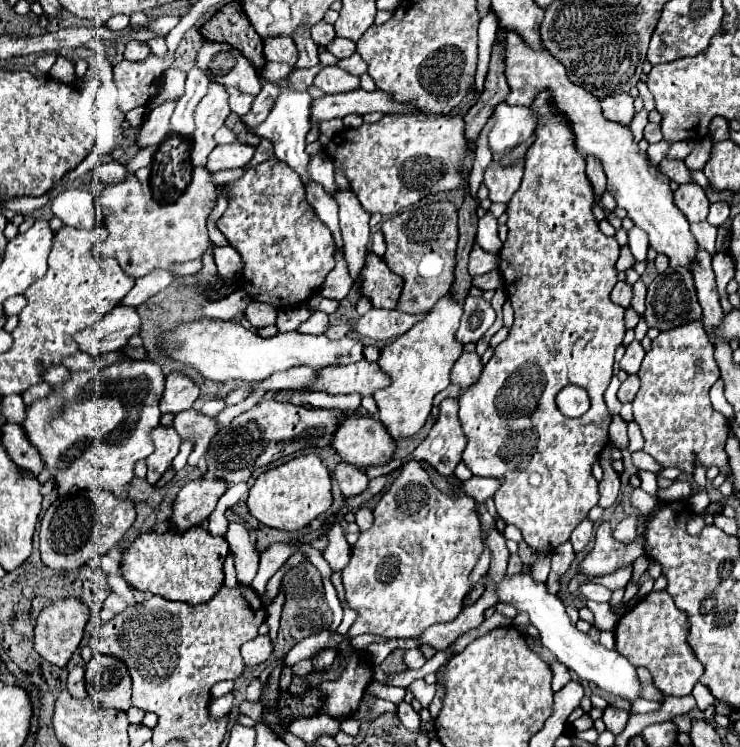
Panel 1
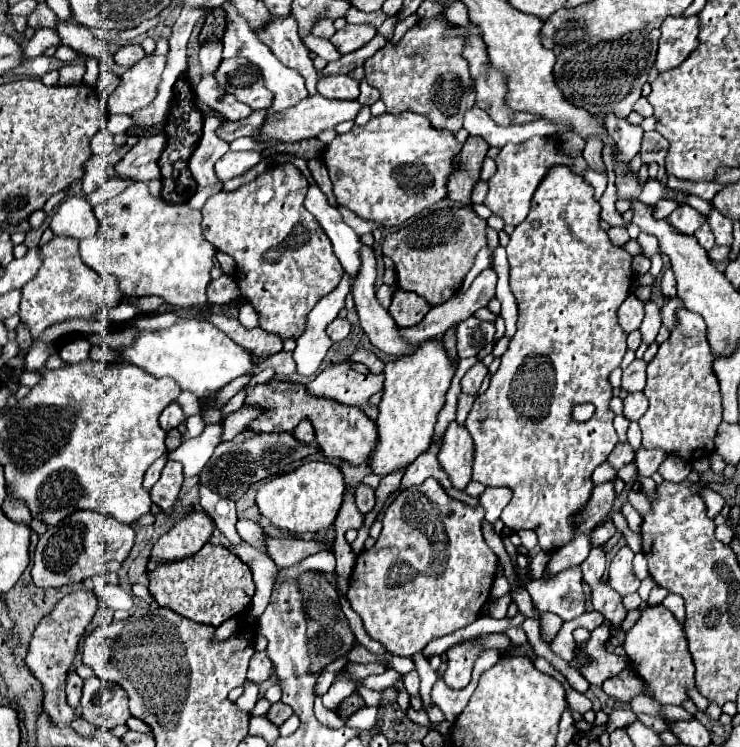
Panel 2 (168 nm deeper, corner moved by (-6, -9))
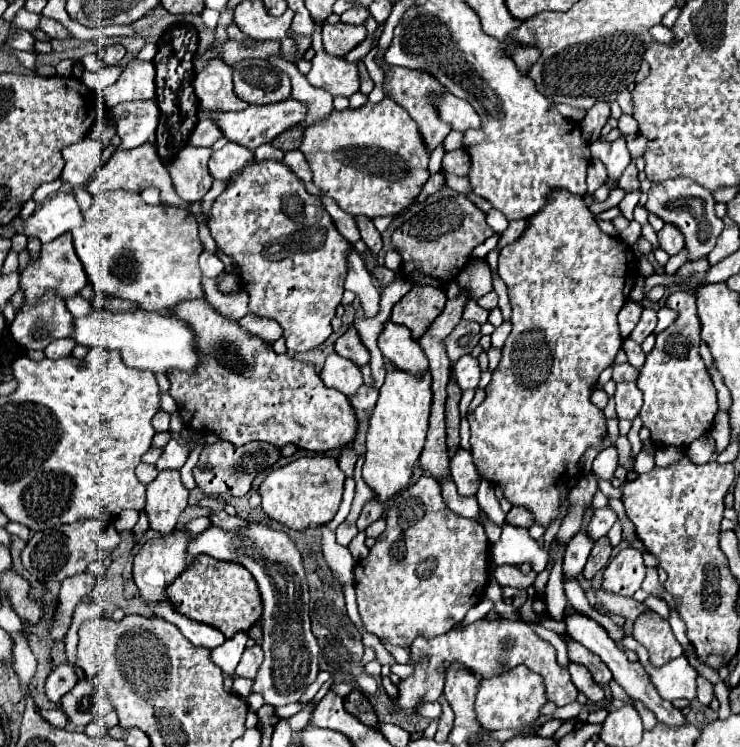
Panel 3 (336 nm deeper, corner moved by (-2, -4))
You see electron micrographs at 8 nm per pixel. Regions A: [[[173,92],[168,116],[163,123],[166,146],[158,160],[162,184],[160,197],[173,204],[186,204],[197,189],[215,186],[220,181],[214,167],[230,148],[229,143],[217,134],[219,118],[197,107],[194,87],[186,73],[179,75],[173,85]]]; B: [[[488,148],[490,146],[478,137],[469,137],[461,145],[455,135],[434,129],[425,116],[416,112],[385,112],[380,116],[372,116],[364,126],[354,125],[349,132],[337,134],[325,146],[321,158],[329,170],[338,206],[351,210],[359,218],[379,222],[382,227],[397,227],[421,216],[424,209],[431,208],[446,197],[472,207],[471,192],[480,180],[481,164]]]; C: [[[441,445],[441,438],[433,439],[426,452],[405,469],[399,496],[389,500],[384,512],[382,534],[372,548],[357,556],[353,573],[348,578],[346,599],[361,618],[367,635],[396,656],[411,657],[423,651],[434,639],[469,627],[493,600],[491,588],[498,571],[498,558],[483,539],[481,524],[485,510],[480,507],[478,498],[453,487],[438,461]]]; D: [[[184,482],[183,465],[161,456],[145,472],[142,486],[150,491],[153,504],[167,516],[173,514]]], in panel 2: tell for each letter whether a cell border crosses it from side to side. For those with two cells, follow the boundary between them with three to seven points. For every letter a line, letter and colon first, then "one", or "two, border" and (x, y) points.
A: two, border (204, 112), (200, 138), (188, 158), (187, 164), (196, 189)
B: two, border (462, 145), (453, 156), (449, 172), (445, 177), (446, 196)
C: two, border (400, 489), (421, 483), (428, 477), (432, 477), (450, 497), (472, 508), (480, 507)
D: two, border (167, 461), (162, 467), (159, 476), (149, 488), (150, 490)

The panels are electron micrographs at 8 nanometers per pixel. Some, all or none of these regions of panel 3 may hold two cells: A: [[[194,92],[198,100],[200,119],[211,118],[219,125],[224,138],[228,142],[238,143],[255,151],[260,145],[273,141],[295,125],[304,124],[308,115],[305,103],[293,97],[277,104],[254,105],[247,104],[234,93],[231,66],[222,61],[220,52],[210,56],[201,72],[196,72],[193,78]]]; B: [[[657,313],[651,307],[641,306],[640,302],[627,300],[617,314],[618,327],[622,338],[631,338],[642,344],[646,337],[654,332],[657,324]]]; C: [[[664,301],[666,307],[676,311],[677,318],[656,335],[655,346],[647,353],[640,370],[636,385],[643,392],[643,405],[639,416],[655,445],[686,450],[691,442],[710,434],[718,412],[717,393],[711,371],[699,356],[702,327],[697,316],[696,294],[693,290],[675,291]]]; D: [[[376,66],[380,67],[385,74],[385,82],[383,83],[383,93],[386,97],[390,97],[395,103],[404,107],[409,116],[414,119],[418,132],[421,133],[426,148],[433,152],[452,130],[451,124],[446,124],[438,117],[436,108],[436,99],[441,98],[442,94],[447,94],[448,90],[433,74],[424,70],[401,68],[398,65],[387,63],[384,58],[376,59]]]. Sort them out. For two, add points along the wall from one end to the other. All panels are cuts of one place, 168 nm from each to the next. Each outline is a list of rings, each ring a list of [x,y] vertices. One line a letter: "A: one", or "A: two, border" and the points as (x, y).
A: two, border (248, 105), (241, 110), (225, 112), (208, 113), (202, 109), (200, 110)
B: two, border (644, 308), (636, 325), (628, 335), (629, 337)
C: one
D: one

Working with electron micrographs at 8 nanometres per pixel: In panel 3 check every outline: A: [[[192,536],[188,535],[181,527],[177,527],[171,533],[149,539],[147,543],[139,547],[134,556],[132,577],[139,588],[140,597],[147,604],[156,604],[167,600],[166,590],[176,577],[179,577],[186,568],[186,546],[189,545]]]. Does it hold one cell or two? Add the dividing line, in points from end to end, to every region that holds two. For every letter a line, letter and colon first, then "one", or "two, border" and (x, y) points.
A: one

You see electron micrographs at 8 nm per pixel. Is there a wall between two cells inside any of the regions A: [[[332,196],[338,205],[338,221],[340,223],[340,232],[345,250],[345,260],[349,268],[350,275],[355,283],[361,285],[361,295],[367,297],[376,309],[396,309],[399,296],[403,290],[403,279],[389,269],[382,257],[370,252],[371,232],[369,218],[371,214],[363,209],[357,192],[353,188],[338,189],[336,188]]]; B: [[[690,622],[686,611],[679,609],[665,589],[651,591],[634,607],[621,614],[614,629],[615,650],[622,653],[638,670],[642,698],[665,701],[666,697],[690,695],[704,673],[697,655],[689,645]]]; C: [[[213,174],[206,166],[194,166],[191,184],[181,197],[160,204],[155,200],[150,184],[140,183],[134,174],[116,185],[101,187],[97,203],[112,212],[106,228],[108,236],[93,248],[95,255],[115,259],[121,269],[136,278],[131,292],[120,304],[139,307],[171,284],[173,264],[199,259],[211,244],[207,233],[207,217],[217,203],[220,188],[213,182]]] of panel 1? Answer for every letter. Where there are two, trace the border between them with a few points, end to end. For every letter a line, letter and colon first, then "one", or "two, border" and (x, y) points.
A: two, border (369, 252), (364, 257), (362, 266), (359, 269), (357, 278), (359, 281)
B: two, border (636, 667), (645, 667), (652, 676), (654, 684), (666, 696)
C: two, border (170, 271), (164, 267), (152, 268), (136, 278)

